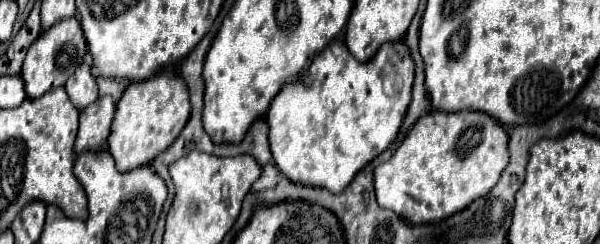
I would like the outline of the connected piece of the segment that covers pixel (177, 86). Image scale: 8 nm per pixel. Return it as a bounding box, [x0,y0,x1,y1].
[108,71,190,171]

